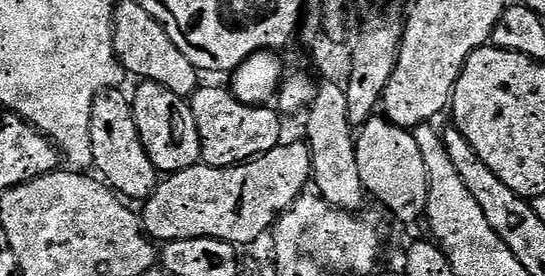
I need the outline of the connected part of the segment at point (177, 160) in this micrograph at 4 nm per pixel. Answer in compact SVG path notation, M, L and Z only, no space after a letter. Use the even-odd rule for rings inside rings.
M144 81L136 84L133 99L128 100L137 140L152 165L154 172L172 173L198 162L199 144L197 130L189 112L188 102L182 96L171 93L154 83Z

